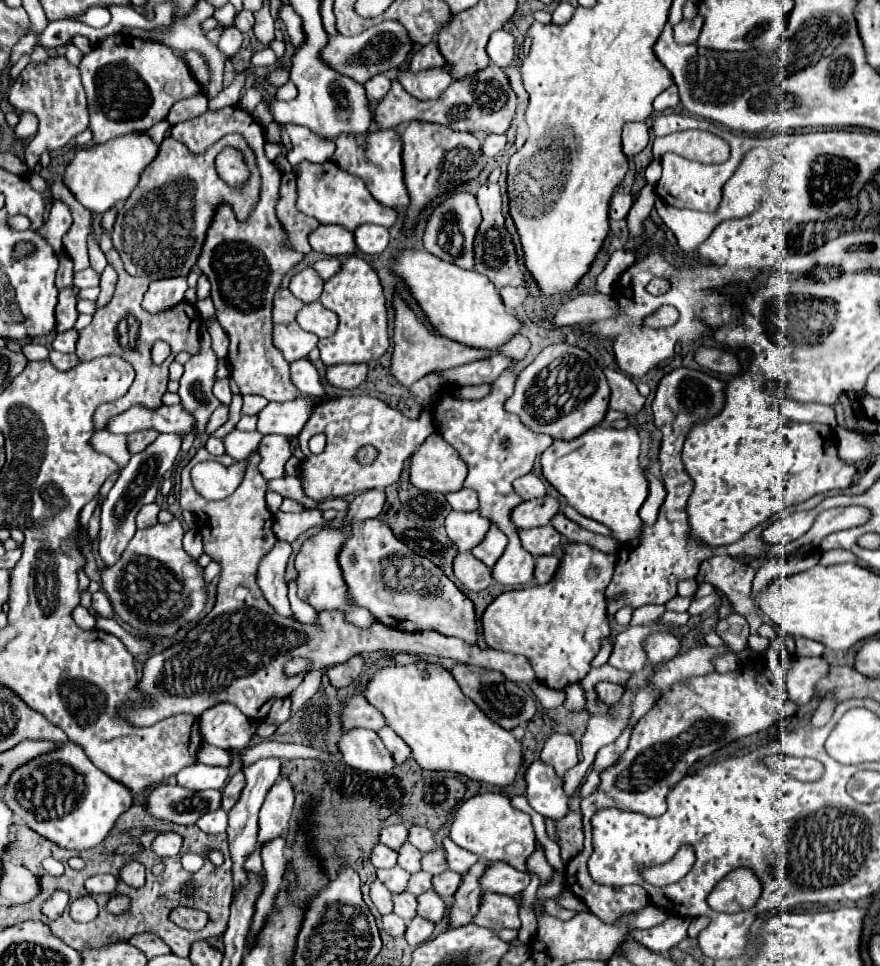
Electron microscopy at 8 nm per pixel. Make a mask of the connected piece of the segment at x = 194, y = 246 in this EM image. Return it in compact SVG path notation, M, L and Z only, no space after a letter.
M167 135L159 155L141 175L141 185L119 211L113 247L121 253L125 271L135 277L187 277L201 255L207 229L221 205L231 205L231 189L217 177L213 159L225 147L215 143L205 153L191 153L181 141Z

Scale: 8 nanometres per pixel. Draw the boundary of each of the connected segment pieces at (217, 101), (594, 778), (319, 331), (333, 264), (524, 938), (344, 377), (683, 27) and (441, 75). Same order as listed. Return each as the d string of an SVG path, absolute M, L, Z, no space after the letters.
M239 72L234 81L224 88L216 97L209 99L208 109L216 111L226 106L237 105L241 96L241 91L245 83L244 72Z
M593 769L590 770L586 781L580 787L580 797L584 799L585 797L592 794L600 785L601 779L599 774Z
M319 301L309 303L301 309L301 313L297 315L297 323L301 329L315 333L317 337L331 337L337 331L337 315L329 309L325 309Z
M321 259L321 261L313 263L313 269L319 273L319 277L323 281L327 281L329 277L333 277L339 267L341 267L341 263L337 259Z
M533 873L529 874L531 875L531 882L522 892L522 904L519 912L521 927L518 932L518 939L524 944L530 942L535 936L537 929L537 920L533 911L533 904L540 883L536 875L533 875Z
M335 365L327 369L327 381L339 389L357 389L367 379L367 365Z
M697 15L693 21L681 21L681 23L677 23L677 25L673 27L673 31L675 31L675 41L677 41L679 45L697 43L697 37L699 37L699 33L701 33L701 25L703 25L703 21L701 21L699 15Z
M445 65L441 69L429 69L429 73L399 73L399 83L411 93L415 99L439 99L441 93L451 85L449 69Z

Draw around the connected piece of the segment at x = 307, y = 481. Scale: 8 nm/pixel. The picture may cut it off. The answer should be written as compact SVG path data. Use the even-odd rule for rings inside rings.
M367 395L335 397L329 401L321 401L319 405L313 407L311 417L299 435L299 447L305 457L300 464L302 487L307 497L311 497L315 501L323 501L327 497L345 497L349 493L367 491L373 487L383 489L387 485L393 485L399 481L405 461L433 433L435 433L433 417L427 409L423 409L417 419L409 419L403 413L399 413L397 409L391 409L385 401L367 397ZM357 413L371 413L371 423L365 433L355 433L349 427L349 419ZM315 433L325 433L325 437L327 437L325 451L319 455L313 455L307 445ZM367 443L371 443L379 451L379 457L375 459L373 465L359 465L355 461L355 453L359 447L363 447Z

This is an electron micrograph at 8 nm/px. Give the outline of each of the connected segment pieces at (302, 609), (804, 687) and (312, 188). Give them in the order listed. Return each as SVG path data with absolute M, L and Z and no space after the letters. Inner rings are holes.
M291 579L289 583L289 601L291 601L291 611L295 613L295 617L301 621L301 623L307 623L307 625L315 625L317 623L317 611L307 605L305 601L301 601L297 597L297 581Z
M801 657L787 673L787 693L797 705L805 705L813 699L815 683L825 677L827 661L823 657Z
M303 161L297 171L297 193L299 193L297 209L315 217L319 223L337 223L347 227L349 231L355 231L359 225L365 225L365 223L391 227L397 221L397 211L377 203L367 191L361 177L355 177L337 169L333 161L327 161L321 165Z

